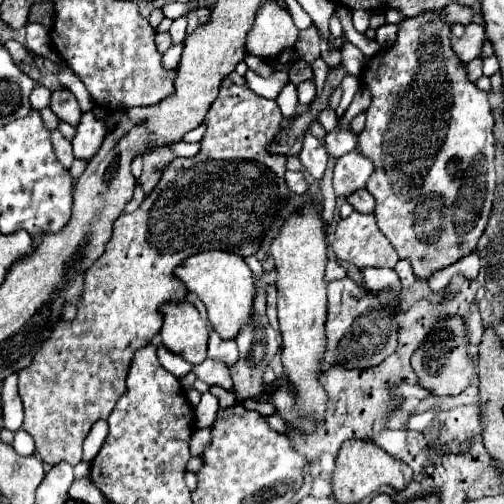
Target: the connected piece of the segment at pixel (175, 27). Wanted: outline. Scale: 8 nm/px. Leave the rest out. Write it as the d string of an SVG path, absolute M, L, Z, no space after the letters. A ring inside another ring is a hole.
M177 18L177 20L173 20L173 24L171 24L171 28L169 28L169 32L171 32L171 36L173 36L173 44L185 40L185 24L187 24L187 18Z

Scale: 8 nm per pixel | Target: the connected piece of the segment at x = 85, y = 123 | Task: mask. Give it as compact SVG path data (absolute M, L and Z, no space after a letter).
M93 110L83 112L81 122L79 122L79 126L77 126L77 134L75 134L75 138L71 140L71 144L73 144L73 154L75 154L77 158L83 158L83 160L93 158L93 156L99 152L99 148L101 148L105 136L107 136L107 128L105 128L105 124L95 116L95 112L93 112Z

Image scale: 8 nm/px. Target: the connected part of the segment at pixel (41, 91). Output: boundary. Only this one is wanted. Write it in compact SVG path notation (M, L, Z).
M37 84L35 90L33 90L33 94L31 94L31 106L35 110L41 110L41 108L47 108L49 102L51 102L51 92L45 86Z

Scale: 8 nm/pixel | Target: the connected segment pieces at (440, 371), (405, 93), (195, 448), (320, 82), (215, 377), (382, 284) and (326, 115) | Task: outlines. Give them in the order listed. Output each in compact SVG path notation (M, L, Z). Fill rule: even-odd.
M447 316L447 318L441 318L433 332L427 334L425 342L415 350L415 354L411 356L411 366L413 370L417 372L419 376L419 384L427 390L431 390L433 394L437 396L453 396L453 394L459 394L463 392L469 384L471 384L471 376L475 374L475 358L471 356L469 352L469 332L467 332L467 326L465 326L465 320L461 316Z
M421 12L419 16L413 18L403 18L397 22L397 38L393 42L391 48L379 50L373 58L367 60L365 68L361 70L361 82L363 86L371 92L373 100L371 106L367 108L365 116L365 128L363 132L357 136L357 150L369 158L375 166L369 182L367 182L367 192L377 200L377 208L375 208L375 218L379 224L379 230L389 238L389 242L393 244L395 252L399 254L399 258L405 258L411 262L413 272L417 278L425 280L429 278L435 270L447 268L453 262L457 262L459 258L467 256L471 250L475 250L485 226L487 226L487 218L491 214L491 204L493 204L493 192L495 192L495 166L493 166L493 158L495 158L495 142L493 142L493 114L487 102L487 92L479 90L467 76L467 66L465 62L461 62L461 58L453 52L451 48L451 24L445 20L445 16L441 12Z
M197 428L191 438L191 456L201 456L203 450L209 446L209 442L211 442L209 428L203 428L203 430Z
M316 59L311 67L314 72L315 84L316 84L316 95L320 96L325 86L325 80L329 72L327 64L321 59Z
M207 358L203 364L197 364L191 368L191 372L207 382L207 384L217 384L217 386L223 386L225 390L229 390L231 386L231 376L229 376L229 368L227 366L221 366L221 362L213 362L211 358Z
M369 266L360 270L361 277L369 290L389 290L391 294L397 294L401 290L399 276L393 268L373 268Z
M323 110L319 114L319 124L327 130L327 132L333 132L335 126L337 126L337 114L333 110Z

